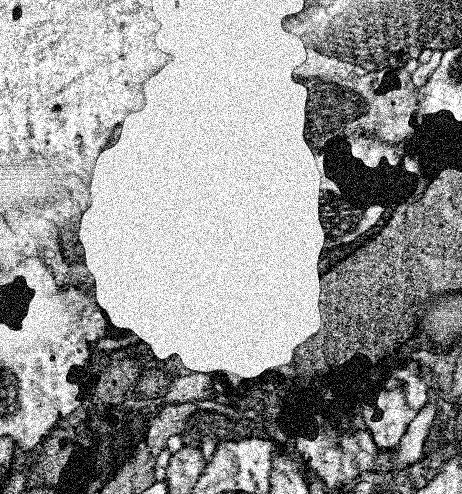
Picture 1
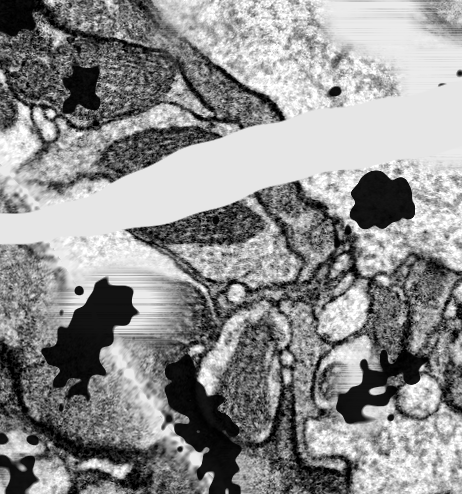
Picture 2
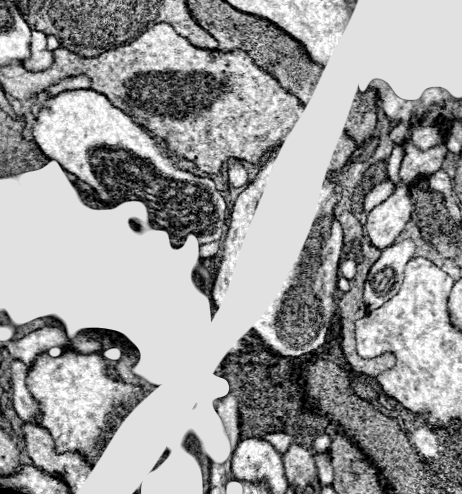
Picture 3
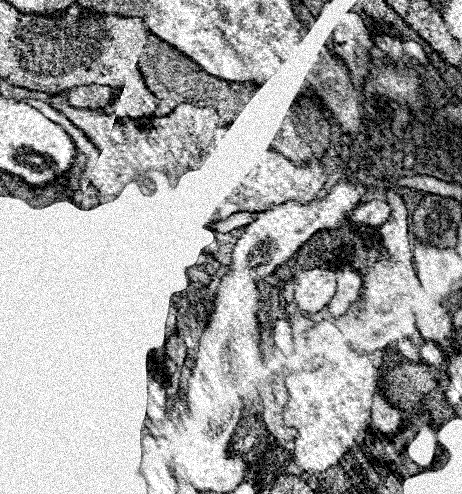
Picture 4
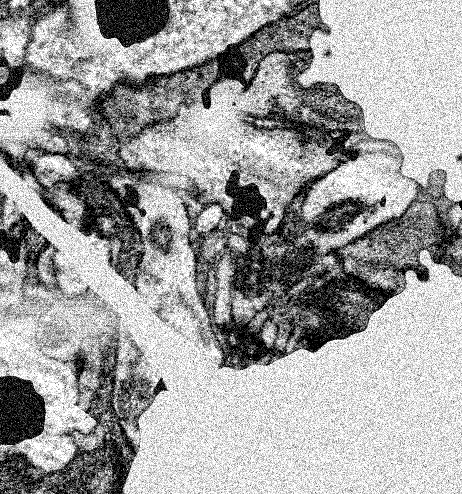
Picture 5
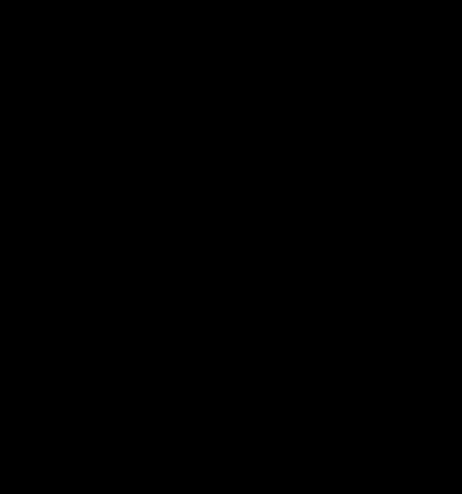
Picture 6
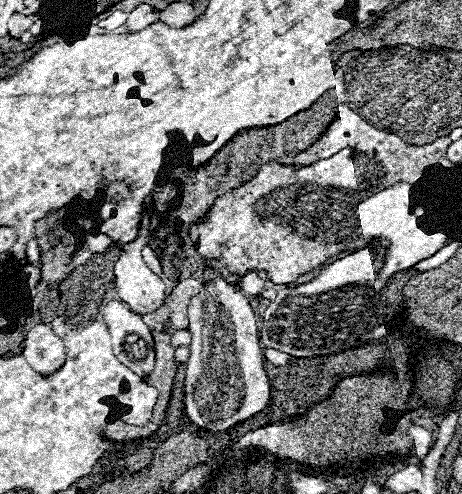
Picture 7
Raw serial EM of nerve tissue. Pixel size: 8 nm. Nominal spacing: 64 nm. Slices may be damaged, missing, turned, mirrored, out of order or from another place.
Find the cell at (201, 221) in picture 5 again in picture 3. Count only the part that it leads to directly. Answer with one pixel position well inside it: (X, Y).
(237, 175)

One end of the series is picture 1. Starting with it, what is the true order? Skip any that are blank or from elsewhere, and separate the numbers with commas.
1, 2, 7, 3, 5, 4

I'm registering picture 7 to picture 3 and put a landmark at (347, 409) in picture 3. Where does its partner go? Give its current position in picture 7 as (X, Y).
(146, 479)

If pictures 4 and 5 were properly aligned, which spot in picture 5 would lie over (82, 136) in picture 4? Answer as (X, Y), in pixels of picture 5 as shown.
(307, 178)

